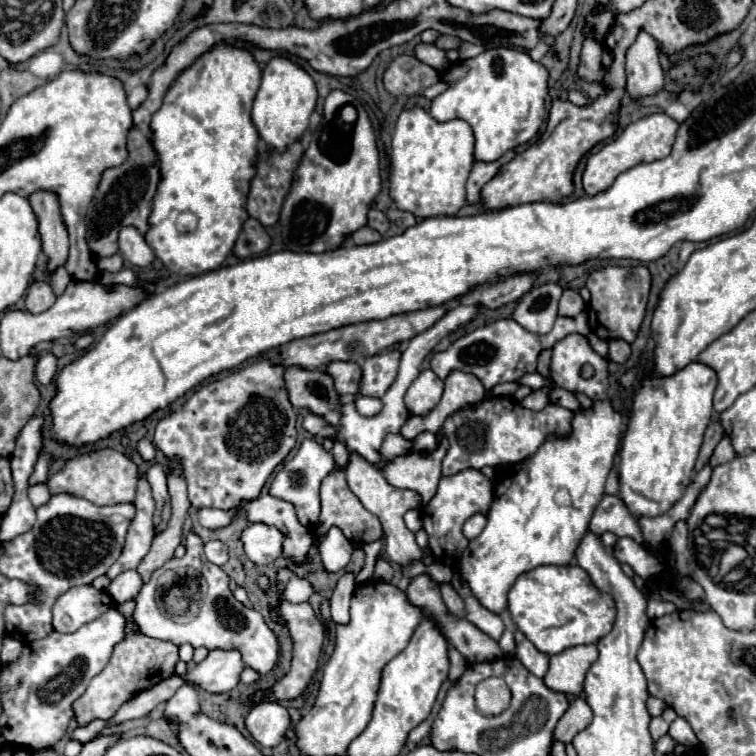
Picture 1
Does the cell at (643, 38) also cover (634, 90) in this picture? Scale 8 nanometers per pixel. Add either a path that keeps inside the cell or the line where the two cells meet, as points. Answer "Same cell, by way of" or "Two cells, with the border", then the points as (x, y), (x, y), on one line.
Same cell, by way of (636, 65), (637, 77)

